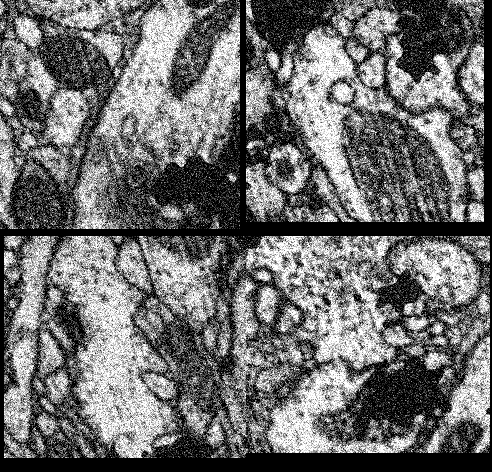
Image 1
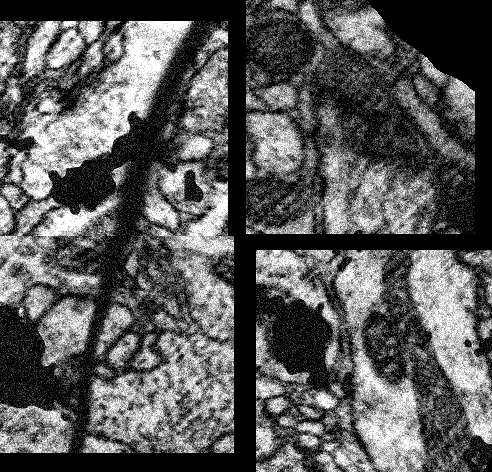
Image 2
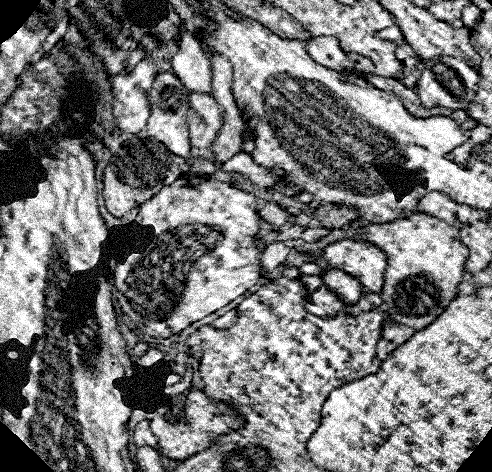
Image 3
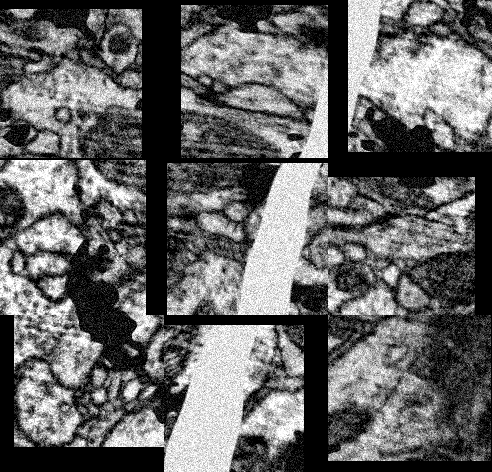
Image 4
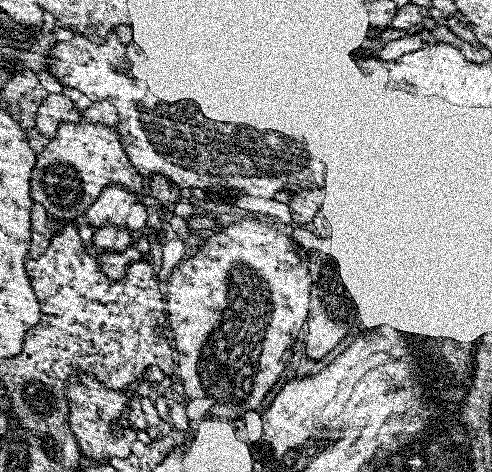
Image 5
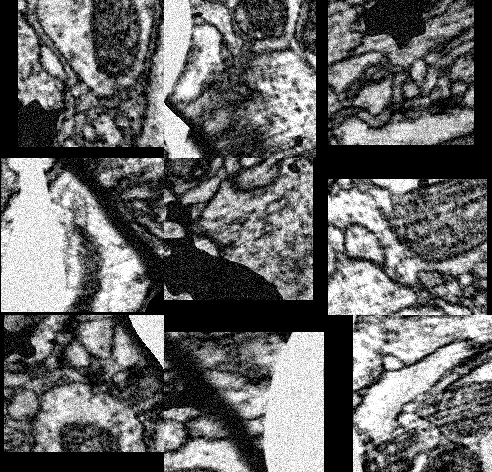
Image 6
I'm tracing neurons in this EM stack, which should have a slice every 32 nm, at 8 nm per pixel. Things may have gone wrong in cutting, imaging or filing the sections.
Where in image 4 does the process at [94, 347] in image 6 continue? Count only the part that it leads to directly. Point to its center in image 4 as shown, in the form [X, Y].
[327, 248]

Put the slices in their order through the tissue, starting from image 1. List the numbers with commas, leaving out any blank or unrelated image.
1, 4, 2, 5, 3, 6

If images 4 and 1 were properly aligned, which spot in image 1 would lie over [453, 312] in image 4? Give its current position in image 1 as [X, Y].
[72, 202]

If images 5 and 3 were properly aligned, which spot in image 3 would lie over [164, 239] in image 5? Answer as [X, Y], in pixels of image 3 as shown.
[292, 250]

